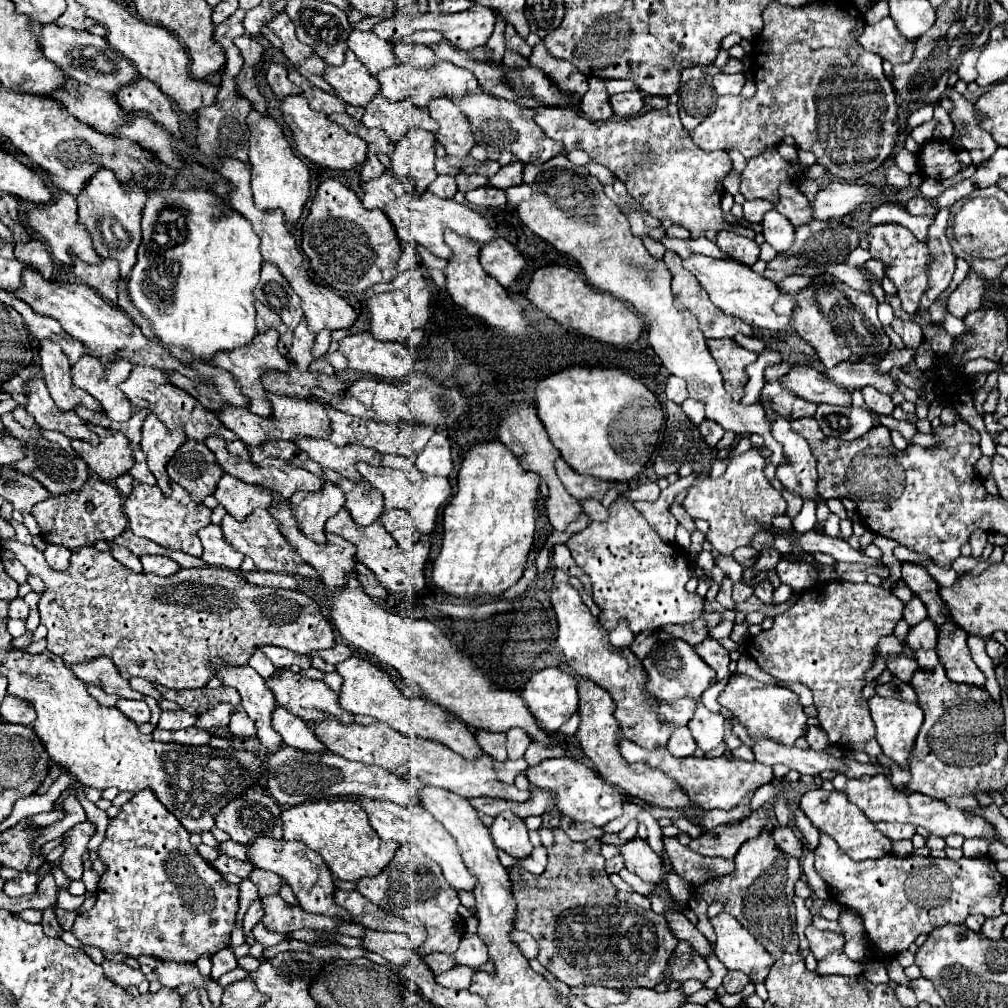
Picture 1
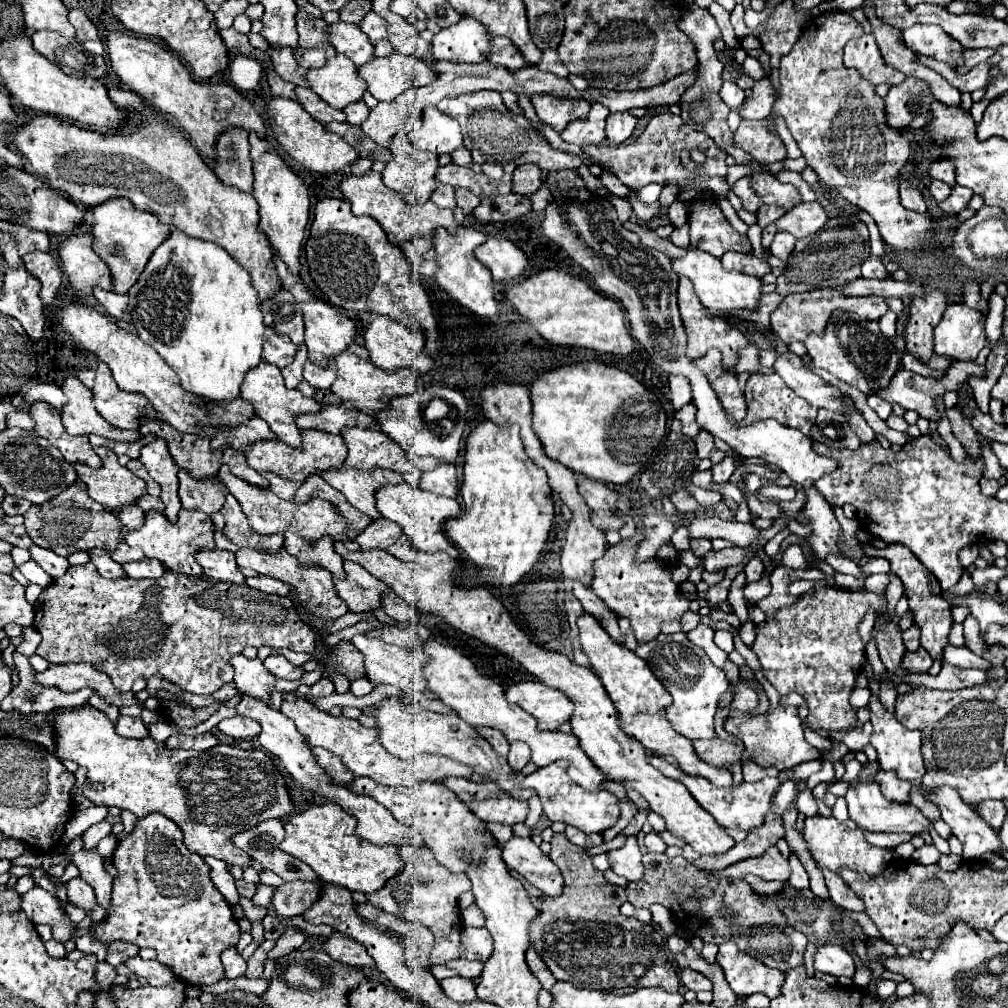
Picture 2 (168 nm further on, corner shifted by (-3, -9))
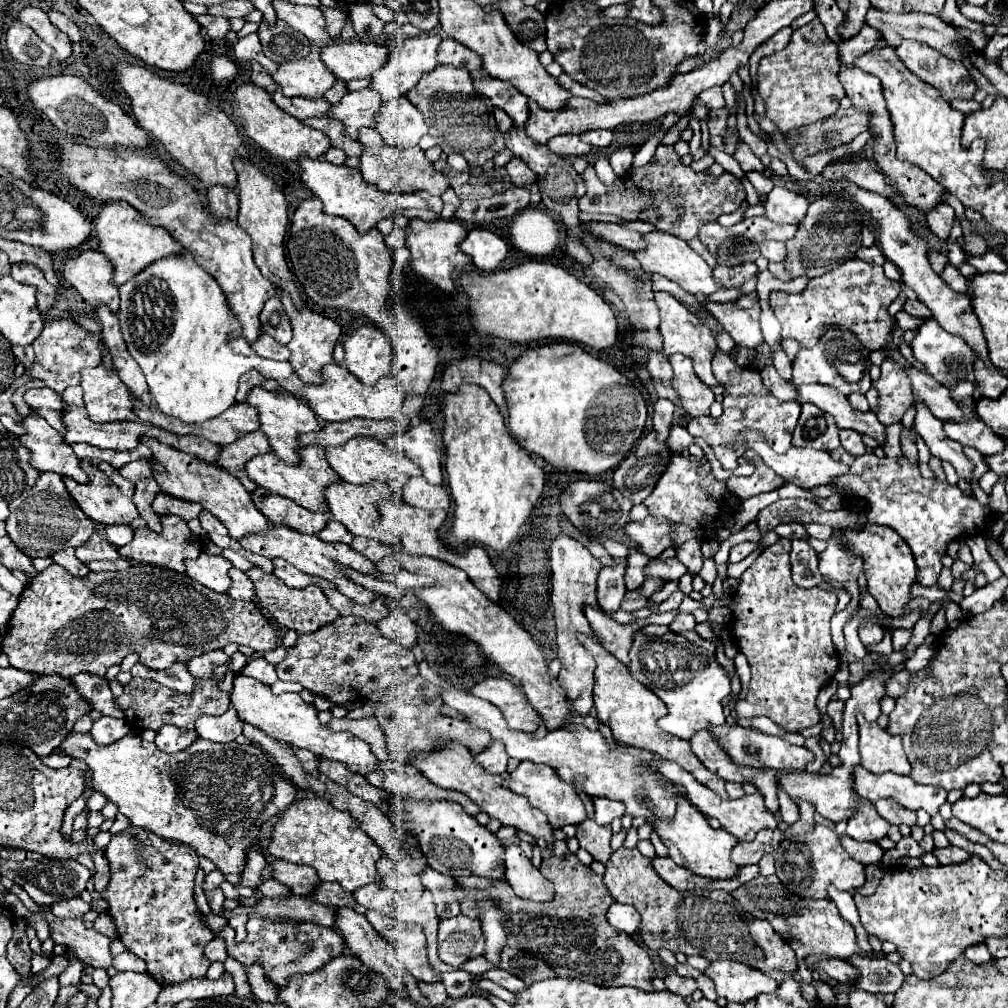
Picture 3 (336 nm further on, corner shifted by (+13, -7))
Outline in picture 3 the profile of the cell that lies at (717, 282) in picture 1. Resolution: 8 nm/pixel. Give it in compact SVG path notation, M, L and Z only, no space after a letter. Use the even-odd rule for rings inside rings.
M664 231L646 233L646 235L642 235L642 239L646 241L646 247L640 249L640 251L632 251L632 255L638 259L638 263L642 265L644 271L660 273L666 279L678 283L688 293L704 293L708 297L708 295L712 295L714 291L720 289L720 285L712 277L712 269L706 265L706 261L698 253L694 253L688 247L686 241L682 241L682 239L678 239L670 233L664 233Z

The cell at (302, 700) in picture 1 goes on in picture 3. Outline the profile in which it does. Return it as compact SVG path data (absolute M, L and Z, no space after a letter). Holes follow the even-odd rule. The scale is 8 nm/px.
M220 649L216 651L208 651L196 657L190 657L186 663L186 669L192 675L208 675L208 671L212 671L212 667L216 667L216 663L228 663L230 659L226 657L226 653L222 653Z

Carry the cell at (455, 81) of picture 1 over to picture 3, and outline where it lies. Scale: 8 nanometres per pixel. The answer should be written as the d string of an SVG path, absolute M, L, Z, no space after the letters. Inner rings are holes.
M334 41L320 49L320 59L324 65L342 81L372 77L376 67L382 67L388 57L388 49L376 43L362 41Z

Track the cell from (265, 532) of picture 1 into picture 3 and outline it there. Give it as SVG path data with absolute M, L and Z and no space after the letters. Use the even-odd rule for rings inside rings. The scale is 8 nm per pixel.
M258 567L250 569L248 577L252 579L254 589L256 589L256 605L260 609L268 611L270 617L278 625L282 625L286 629L292 629L292 631L296 631L300 635L302 633L314 633L314 631L318 631L320 627L324 627L328 623L332 623L338 617L338 611L328 603L326 595L316 585L312 585L312 587L304 589L304 591L294 591L286 583L280 583L280 579L276 575L268 575L268 573L260 571Z

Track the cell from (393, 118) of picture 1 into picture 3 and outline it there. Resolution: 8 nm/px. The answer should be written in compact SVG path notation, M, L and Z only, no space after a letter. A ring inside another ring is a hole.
M372 89L350 91L336 105L332 105L326 115L342 121L346 135L356 139L360 127L374 127L374 115L380 109L380 103L380 95Z

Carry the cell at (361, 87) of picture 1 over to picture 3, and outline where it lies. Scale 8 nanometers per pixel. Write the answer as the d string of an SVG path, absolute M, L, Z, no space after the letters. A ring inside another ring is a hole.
M312 43L310 53L300 61L280 63L278 71L272 73L272 79L278 83L286 97L304 95L310 99L322 97L324 91L332 87L336 77L320 61L320 47Z

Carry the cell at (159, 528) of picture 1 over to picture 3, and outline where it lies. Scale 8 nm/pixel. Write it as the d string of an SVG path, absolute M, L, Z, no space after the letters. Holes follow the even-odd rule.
M164 515L164 517L162 517L162 531L160 531L160 533L154 533L154 531L150 531L148 527L140 527L140 529L134 531L134 539L132 539L128 545L120 547L118 553L120 553L124 559L130 559L130 561L150 563L150 565L168 567L168 569L174 569L174 571L184 573L184 571L186 571L184 561L186 561L186 559L196 559L196 557L202 553L202 543L200 543L200 539L188 529L186 521L176 519L176 515Z

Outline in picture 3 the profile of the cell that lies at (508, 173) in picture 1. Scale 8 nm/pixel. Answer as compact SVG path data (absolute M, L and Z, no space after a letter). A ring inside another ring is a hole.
M514 157L514 159L506 165L506 171L508 171L512 183L514 183L514 185L520 185L520 187L530 187L530 185L536 181L536 177L538 177L538 175L536 175L522 159L518 159L518 157Z

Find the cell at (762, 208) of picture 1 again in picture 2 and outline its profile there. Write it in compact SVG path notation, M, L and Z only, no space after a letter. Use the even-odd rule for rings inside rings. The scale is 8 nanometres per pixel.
M762 205L758 211L758 225L764 229L766 225L776 223L782 215L784 215L784 209L780 209L776 205Z

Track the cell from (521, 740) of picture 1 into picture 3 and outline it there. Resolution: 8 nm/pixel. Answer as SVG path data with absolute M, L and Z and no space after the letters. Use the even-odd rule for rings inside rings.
M492 741L482 753L476 755L476 763L484 767L484 771L488 771L490 775L502 775L506 771L506 761L508 753L504 751L504 745L496 741Z

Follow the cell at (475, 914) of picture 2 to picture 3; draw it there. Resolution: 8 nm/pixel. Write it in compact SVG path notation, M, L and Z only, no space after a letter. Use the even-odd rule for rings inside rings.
M556 841L554 851L542 851L542 875L556 887L556 899L550 903L534 903L528 899L520 899L514 895L512 887L506 881L492 881L484 877L458 877L456 885L464 891L460 899L462 913L478 919L476 907L476 891L482 891L502 911L502 927L506 931L506 945L518 947L522 951L534 953L544 959L558 977L564 979L588 979L596 985L604 987L636 987L642 991L656 991L652 987L652 979L656 977L654 965L648 949L636 943L630 935L616 931L608 921L608 907L614 903L608 887L602 881L602 875L596 875L590 867L582 865L578 857L566 847L566 841Z

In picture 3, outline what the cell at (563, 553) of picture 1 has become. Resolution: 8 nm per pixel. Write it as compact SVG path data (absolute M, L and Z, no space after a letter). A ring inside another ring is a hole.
M586 607L586 617L594 629L594 633L598 637L602 637L602 647L606 647L616 659L620 659L624 665L630 663L628 659L628 651L632 647L634 635L648 624L667 625L674 620L678 613L678 609L671 610L662 614L653 614L651 617L644 617L644 619L636 619L634 623L622 625L616 623L612 617L608 617L606 613L602 613L600 609L594 607Z

